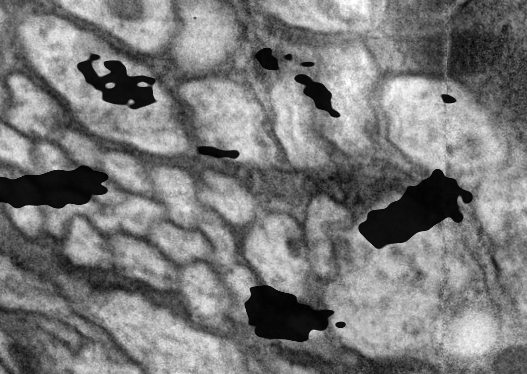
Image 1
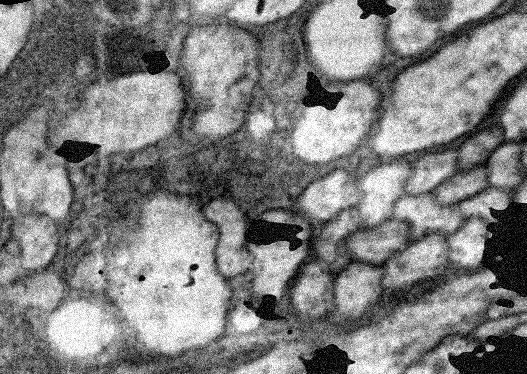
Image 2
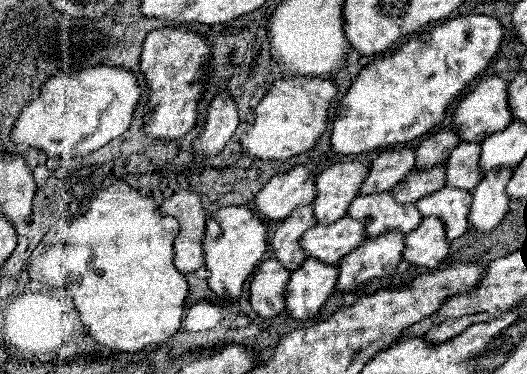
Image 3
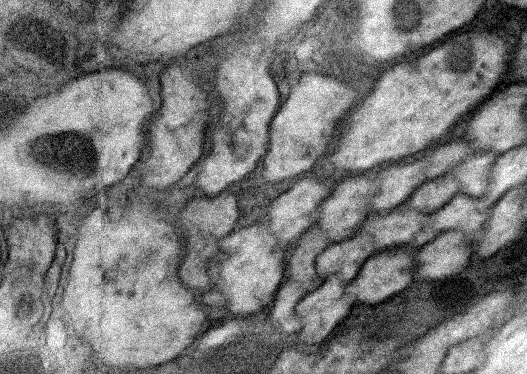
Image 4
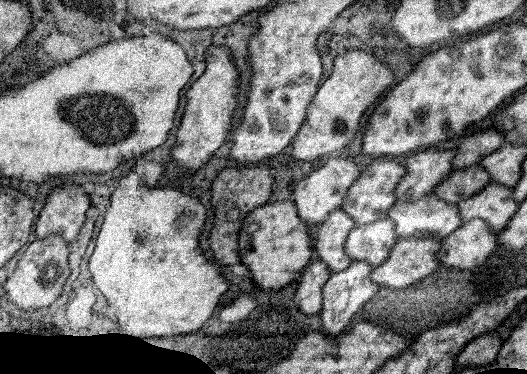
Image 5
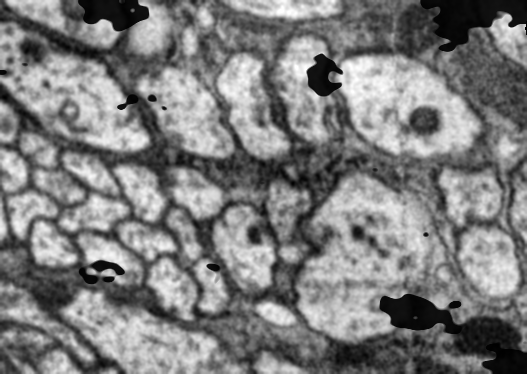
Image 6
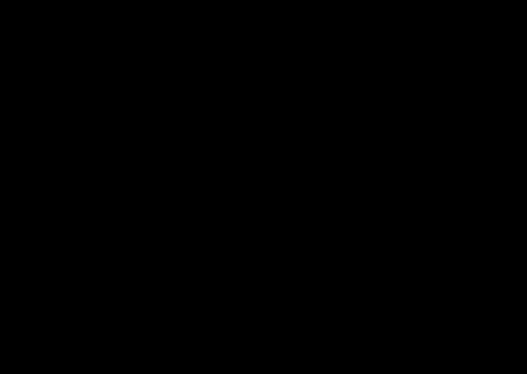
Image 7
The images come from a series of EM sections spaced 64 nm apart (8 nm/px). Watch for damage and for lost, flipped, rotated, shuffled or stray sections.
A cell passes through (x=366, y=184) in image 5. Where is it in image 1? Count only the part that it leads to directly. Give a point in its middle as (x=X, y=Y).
(x=177, y=189)

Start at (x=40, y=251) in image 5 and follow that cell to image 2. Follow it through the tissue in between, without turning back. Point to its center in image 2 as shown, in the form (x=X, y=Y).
(x=34, y=242)

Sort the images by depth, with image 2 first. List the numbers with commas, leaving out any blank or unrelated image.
2, 3, 1, 6, 4, 5

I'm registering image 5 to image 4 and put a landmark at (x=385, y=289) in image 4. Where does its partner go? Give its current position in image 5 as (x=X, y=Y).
(x=415, y=272)

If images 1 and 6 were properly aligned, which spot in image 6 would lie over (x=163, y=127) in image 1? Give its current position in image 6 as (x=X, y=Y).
(x=115, y=122)

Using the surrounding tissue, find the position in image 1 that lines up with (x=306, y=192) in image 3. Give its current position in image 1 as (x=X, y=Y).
(x=201, y=193)

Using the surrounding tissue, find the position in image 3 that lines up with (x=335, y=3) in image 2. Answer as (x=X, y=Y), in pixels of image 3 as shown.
(x=299, y=0)

